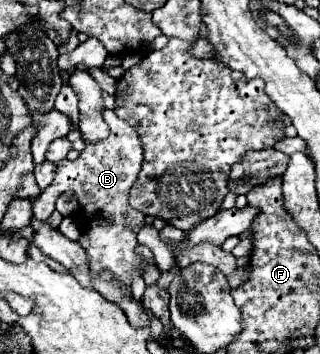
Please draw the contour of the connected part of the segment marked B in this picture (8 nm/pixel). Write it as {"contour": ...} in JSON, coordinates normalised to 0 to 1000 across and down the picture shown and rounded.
{"contour":[[[325,311],[325,345],[344,362],[344,384],[306,407],[269,412],[244,452],[200,449],[181,460],[175,503],[106,568],[100,596],[109,616],[144,624],[147,607],[172,590],[181,554],[206,537],[231,537],[250,571],[244,616],[269,633],[244,689],[275,712],[288,774],[344,763],[369,791],[413,802],[413,763],[431,746],[456,751],[456,740],[419,712],[419,695],[431,689],[425,661],[444,644],[450,605],[400,582],[400,537],[413,531],[444,469],[444,407],[431,373],[406,350],[388,350],[356,311]]]}

